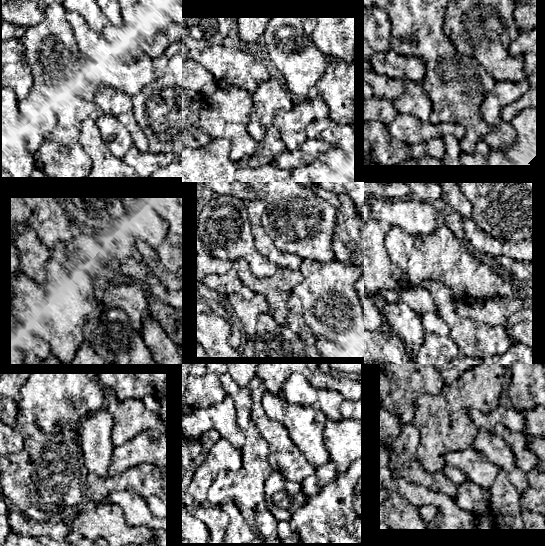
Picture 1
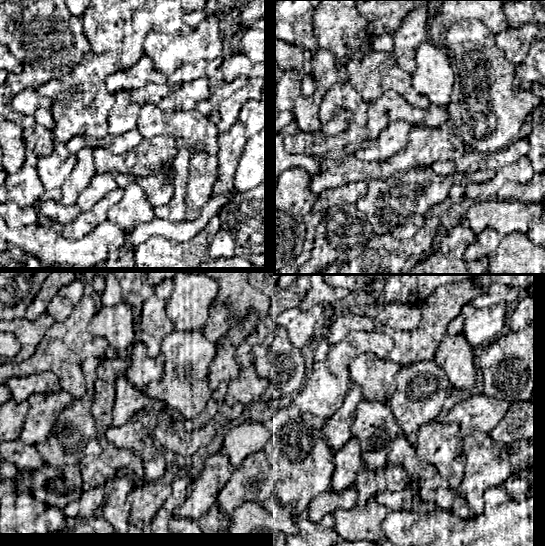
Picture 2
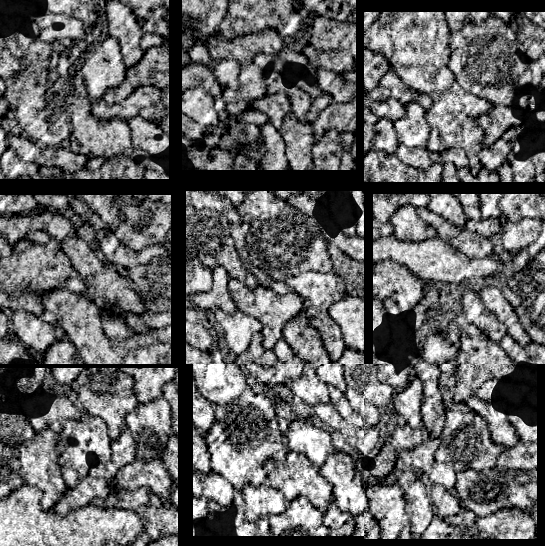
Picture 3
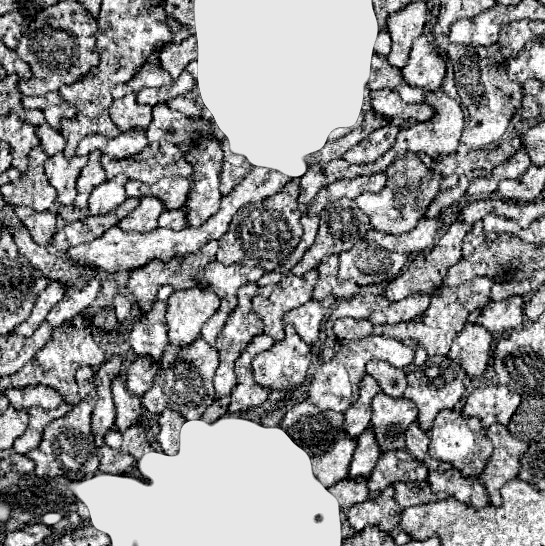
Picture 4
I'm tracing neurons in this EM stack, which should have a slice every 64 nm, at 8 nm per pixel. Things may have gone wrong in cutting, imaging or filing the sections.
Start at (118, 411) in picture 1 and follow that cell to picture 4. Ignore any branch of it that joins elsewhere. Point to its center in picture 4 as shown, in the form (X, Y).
(405, 26)

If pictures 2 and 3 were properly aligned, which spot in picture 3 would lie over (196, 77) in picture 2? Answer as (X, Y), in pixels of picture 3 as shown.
(331, 71)

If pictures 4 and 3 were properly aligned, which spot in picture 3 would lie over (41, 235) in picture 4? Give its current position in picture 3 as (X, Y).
(512, 246)

